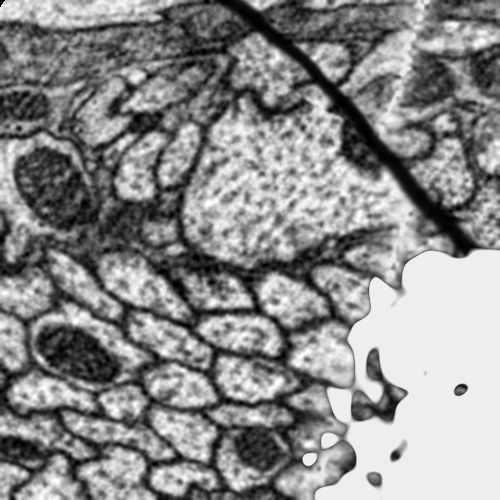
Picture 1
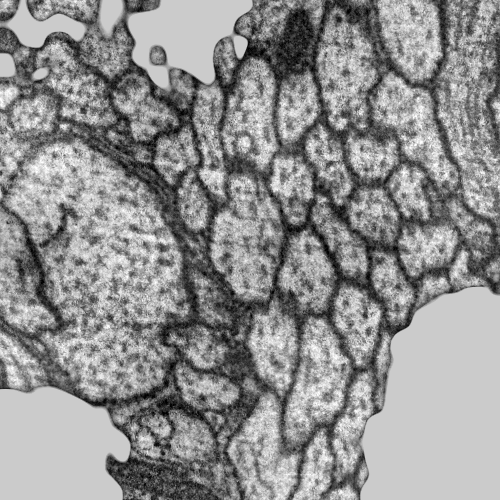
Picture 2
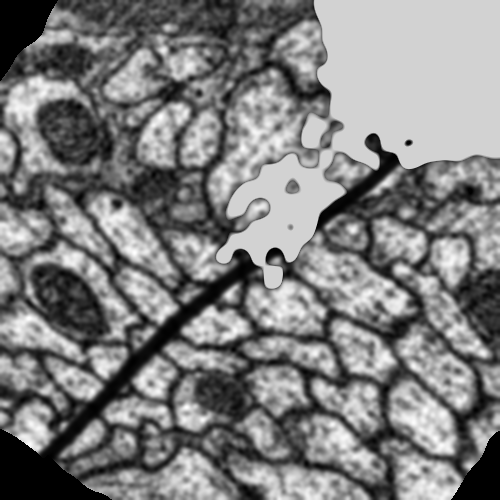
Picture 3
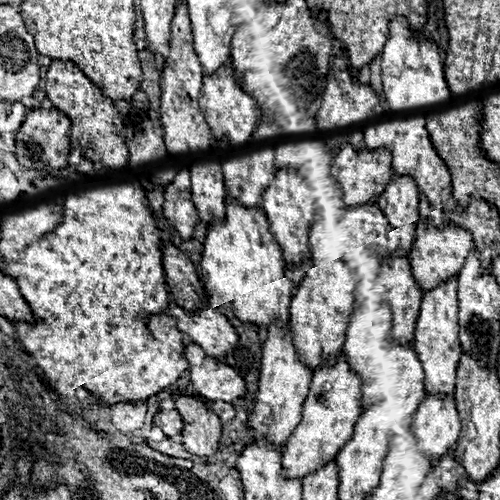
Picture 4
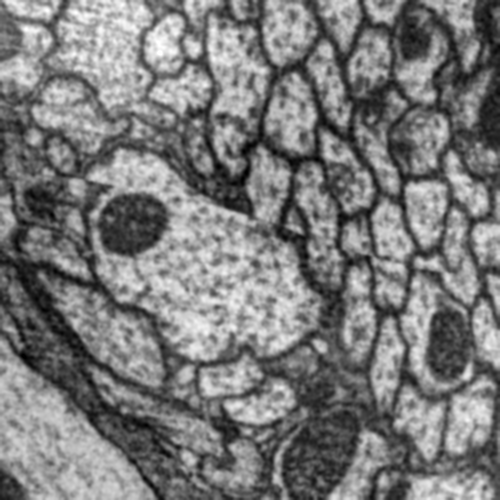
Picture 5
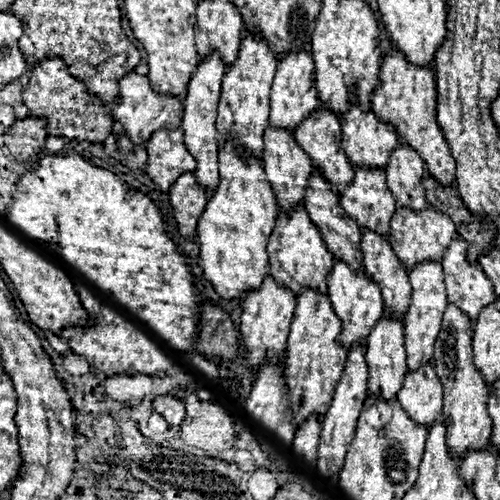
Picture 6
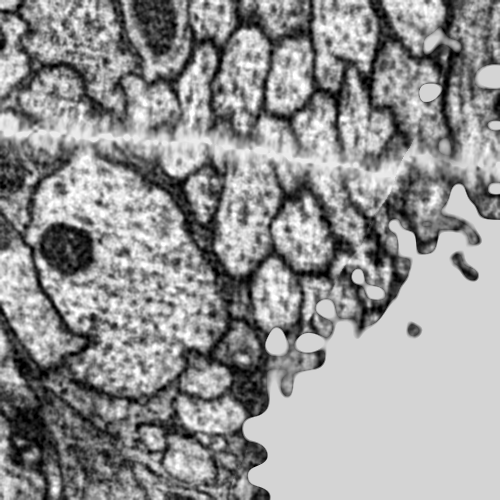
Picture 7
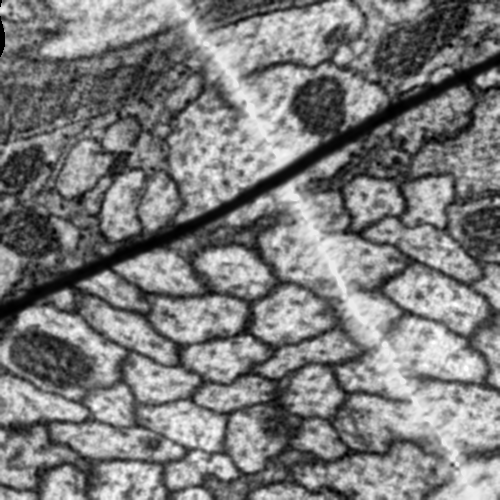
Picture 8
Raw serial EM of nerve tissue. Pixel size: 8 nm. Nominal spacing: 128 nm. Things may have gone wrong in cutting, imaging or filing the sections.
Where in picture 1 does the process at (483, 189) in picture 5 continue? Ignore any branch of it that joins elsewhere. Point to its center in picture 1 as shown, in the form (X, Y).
(174, 479)

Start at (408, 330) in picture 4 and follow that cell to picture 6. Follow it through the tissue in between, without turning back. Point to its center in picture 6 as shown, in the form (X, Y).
(381, 265)

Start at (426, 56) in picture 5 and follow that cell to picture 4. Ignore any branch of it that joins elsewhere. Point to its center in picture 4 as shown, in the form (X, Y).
(399, 202)

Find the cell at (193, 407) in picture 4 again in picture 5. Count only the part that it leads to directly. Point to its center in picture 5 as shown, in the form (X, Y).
(242, 475)

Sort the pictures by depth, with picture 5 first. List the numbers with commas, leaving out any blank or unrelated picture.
5, 1, 3, 8, 7, 6, 2, 4

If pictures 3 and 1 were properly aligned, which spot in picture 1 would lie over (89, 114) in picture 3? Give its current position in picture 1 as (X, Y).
(65, 154)

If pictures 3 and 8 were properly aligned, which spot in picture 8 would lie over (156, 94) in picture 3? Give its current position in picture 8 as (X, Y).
(102, 179)

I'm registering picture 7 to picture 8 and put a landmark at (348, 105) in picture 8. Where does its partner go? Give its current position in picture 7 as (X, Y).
(71, 217)

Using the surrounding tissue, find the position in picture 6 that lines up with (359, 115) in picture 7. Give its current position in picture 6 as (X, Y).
(368, 104)

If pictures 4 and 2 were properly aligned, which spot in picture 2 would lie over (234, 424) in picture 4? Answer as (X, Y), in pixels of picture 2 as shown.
(221, 426)

